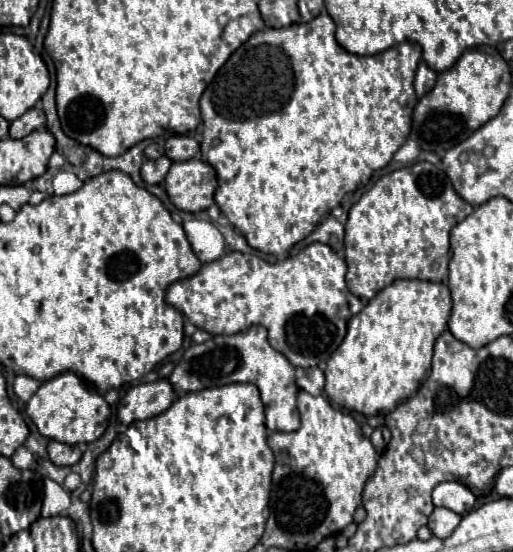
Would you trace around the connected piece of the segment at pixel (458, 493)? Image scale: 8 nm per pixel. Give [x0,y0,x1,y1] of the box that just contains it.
[433,482,475,516]

